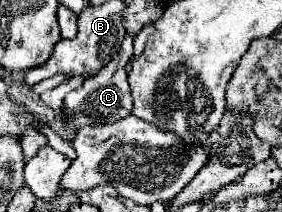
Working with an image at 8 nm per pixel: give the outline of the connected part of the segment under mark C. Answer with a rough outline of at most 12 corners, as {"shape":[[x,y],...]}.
{"shape":[[133,36],[81,88],[65,96],[67,132],[131,114],[125,64]]}

